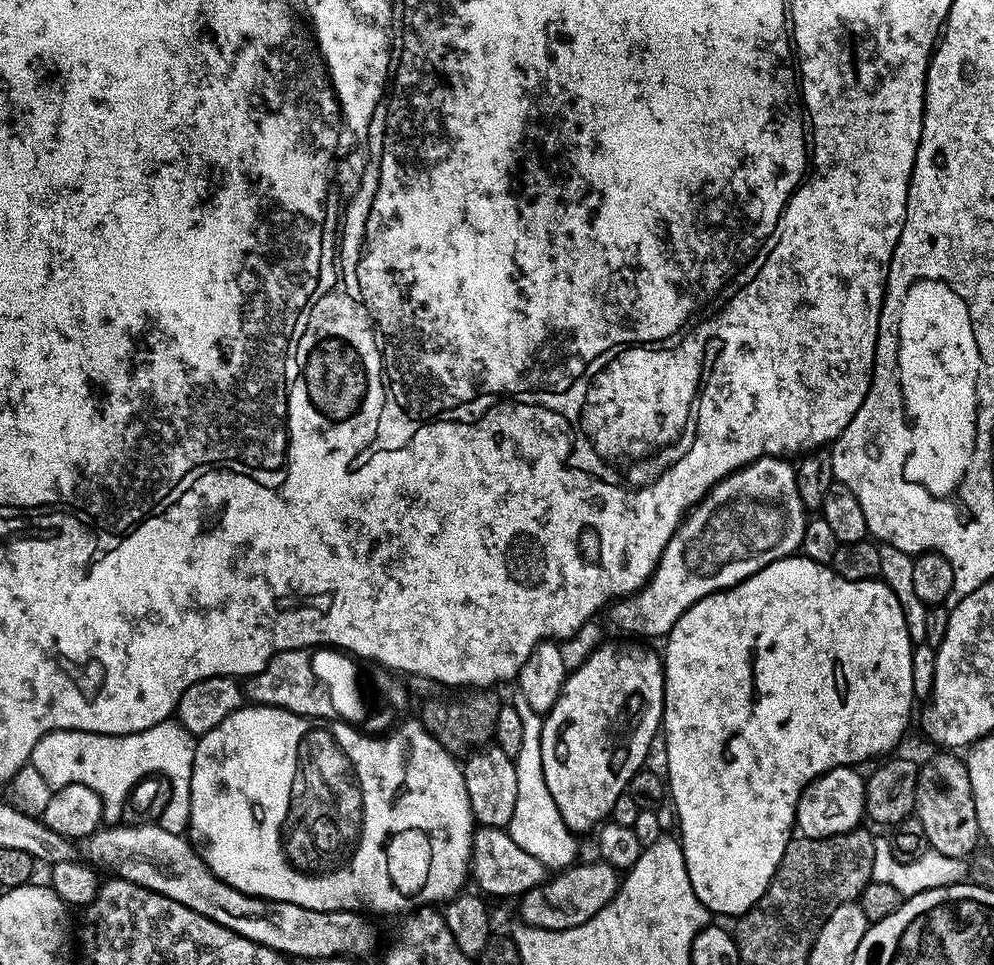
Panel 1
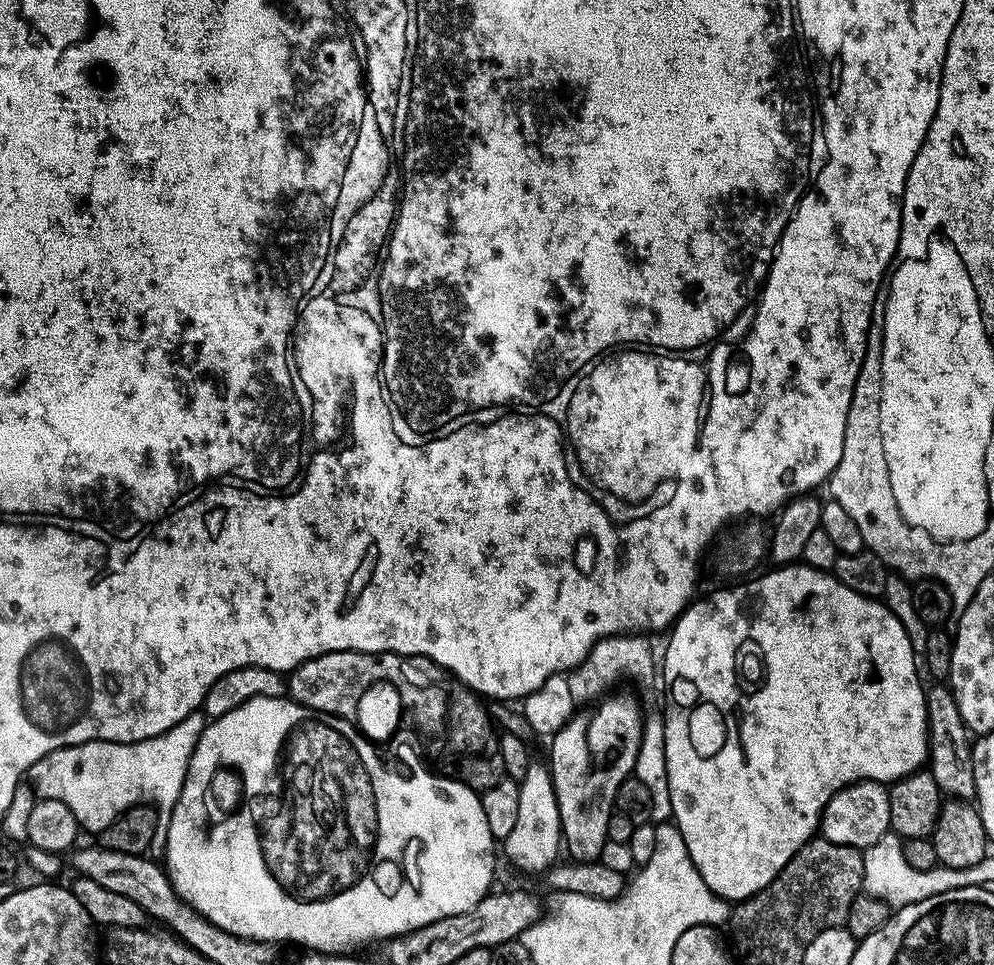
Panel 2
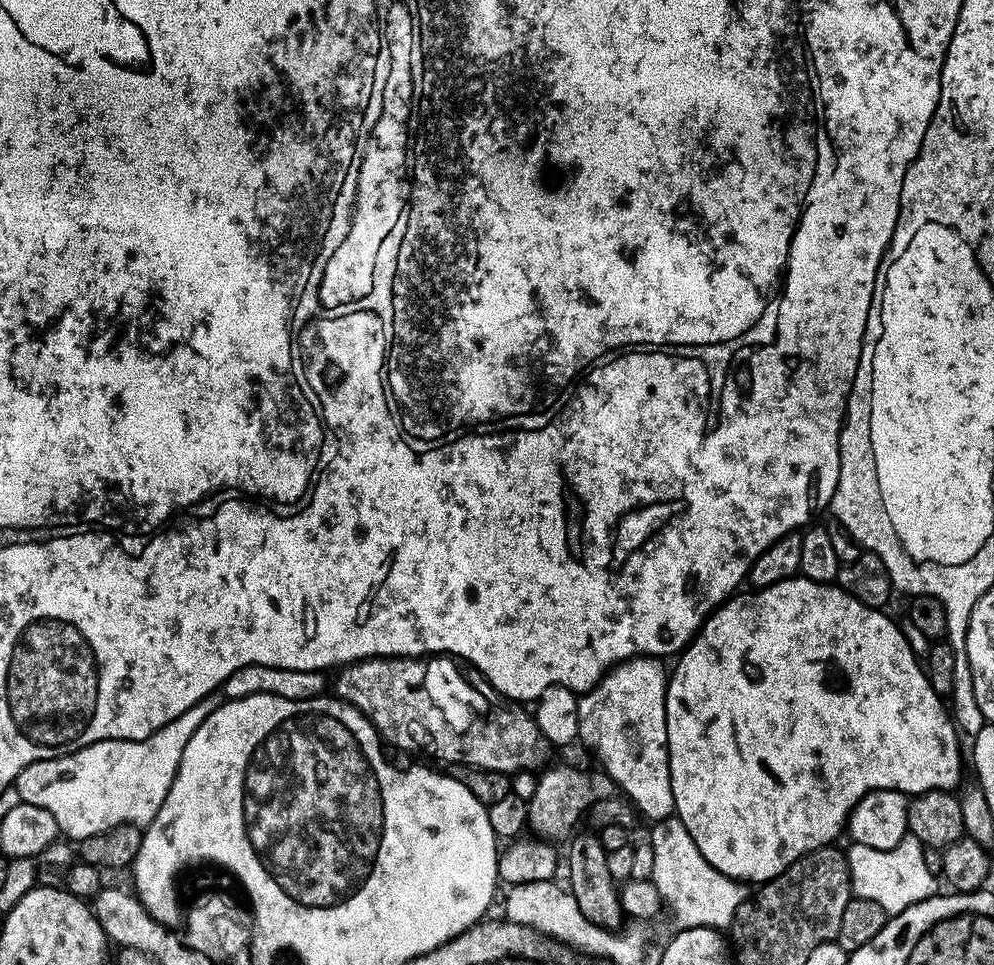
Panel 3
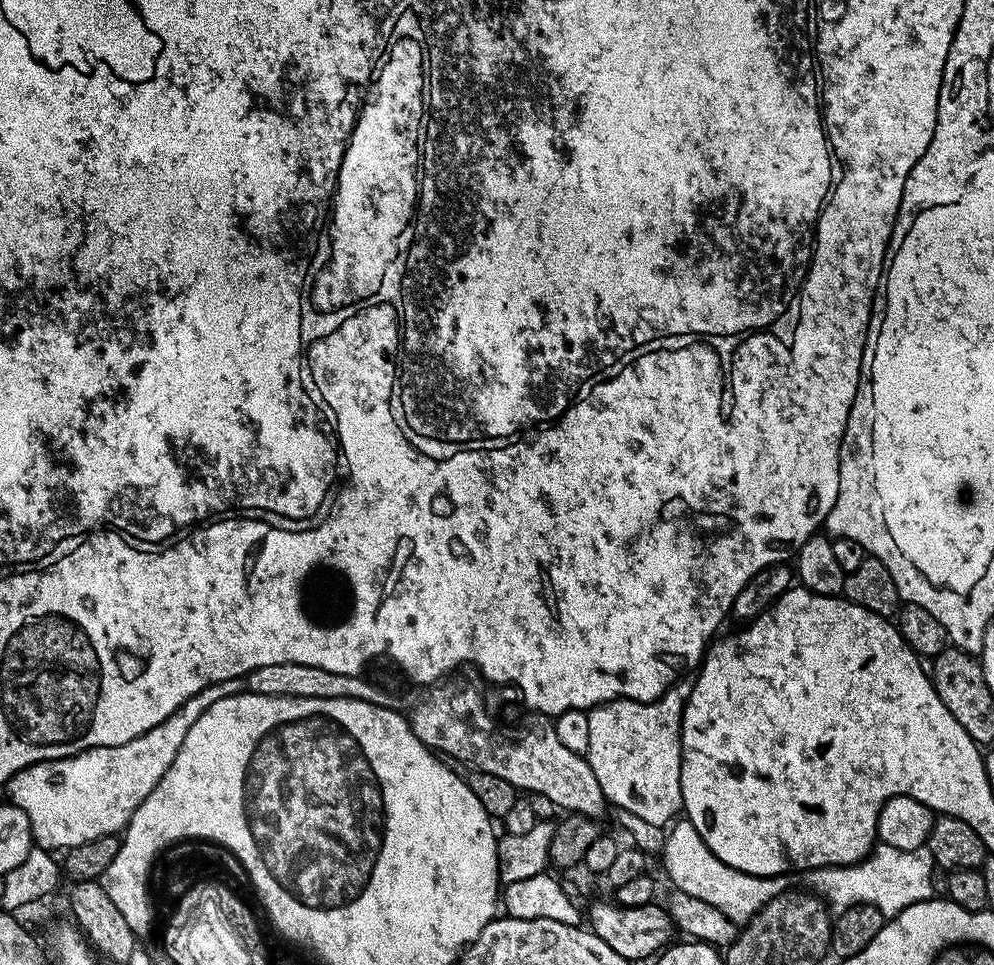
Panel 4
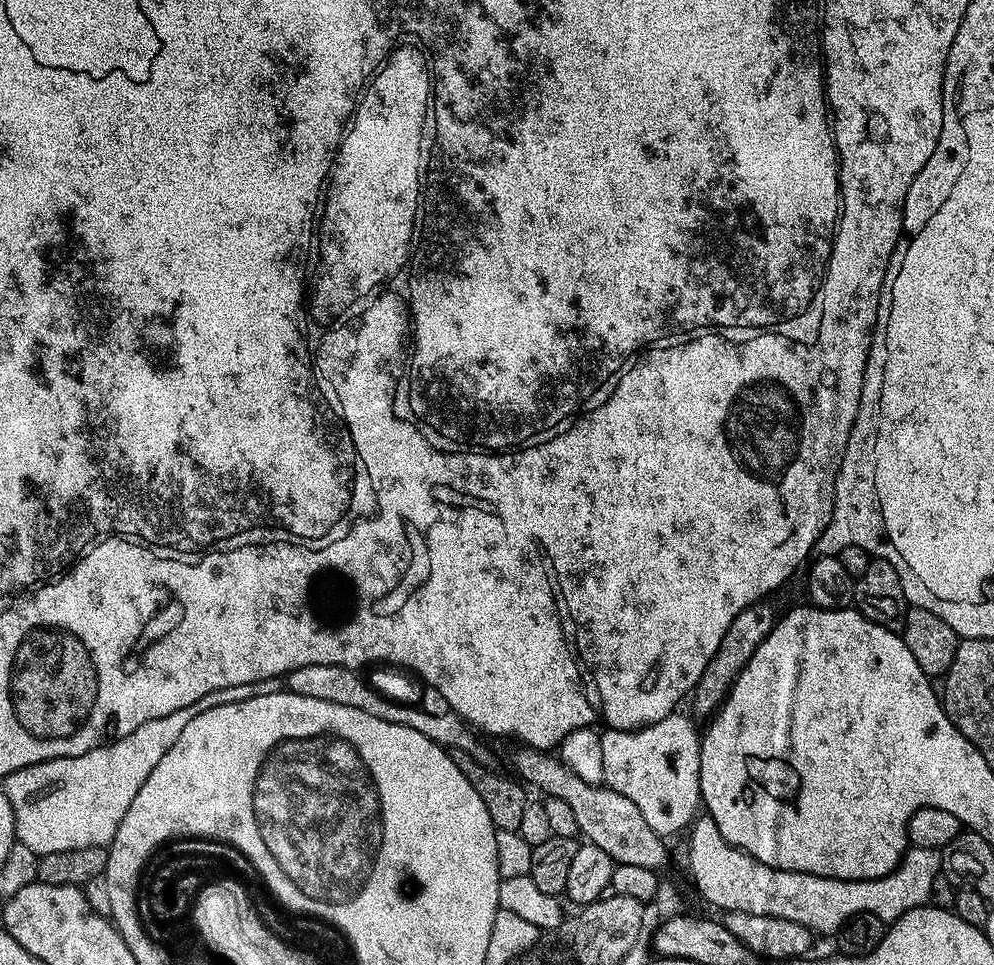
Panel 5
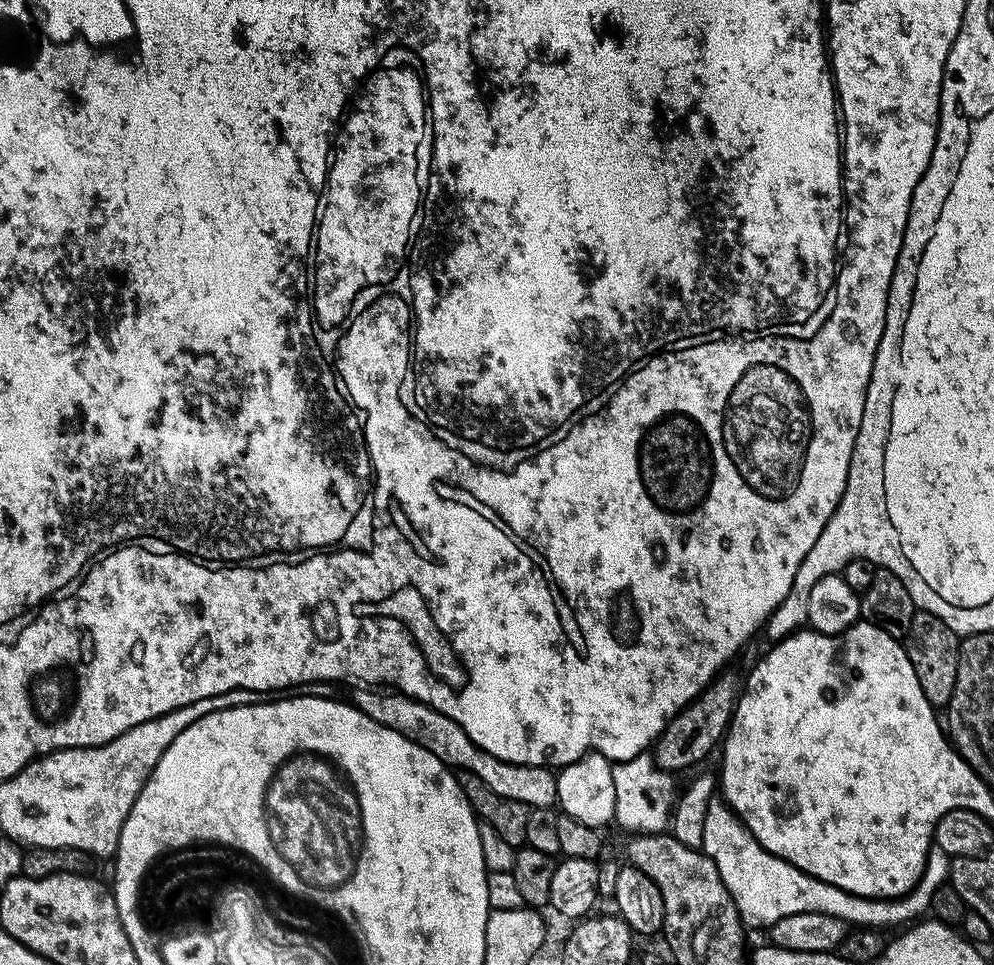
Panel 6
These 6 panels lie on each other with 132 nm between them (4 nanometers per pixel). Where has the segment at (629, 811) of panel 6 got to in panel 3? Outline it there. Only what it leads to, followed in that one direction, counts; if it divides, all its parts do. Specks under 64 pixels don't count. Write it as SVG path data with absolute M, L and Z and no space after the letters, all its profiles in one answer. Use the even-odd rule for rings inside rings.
M637 654L615 665L578 699L578 740L600 759L599 767L649 821L669 819L676 811L670 786L666 738L669 669L655 656Z

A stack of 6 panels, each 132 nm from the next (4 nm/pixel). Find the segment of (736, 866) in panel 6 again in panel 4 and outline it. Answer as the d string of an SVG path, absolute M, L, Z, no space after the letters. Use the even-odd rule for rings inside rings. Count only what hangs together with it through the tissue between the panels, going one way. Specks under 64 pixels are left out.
M687 818L677 819L667 829L662 859L675 891L690 894L690 898L702 898L702 902L710 902L710 906L722 910L722 914L726 914L726 918L738 926L751 920L754 914L758 914L758 910L762 910L762 906L769 904L786 888L784 876L751 876L726 866L726 862L719 860L710 846L702 842L702 834L694 830ZM877 843L858 864L811 869L807 873L807 887L815 892L833 913L850 910L850 906L869 904L877 908L885 918L891 918L918 902L933 899L930 886L933 865L932 855L926 846L918 850L894 850L894 846Z

